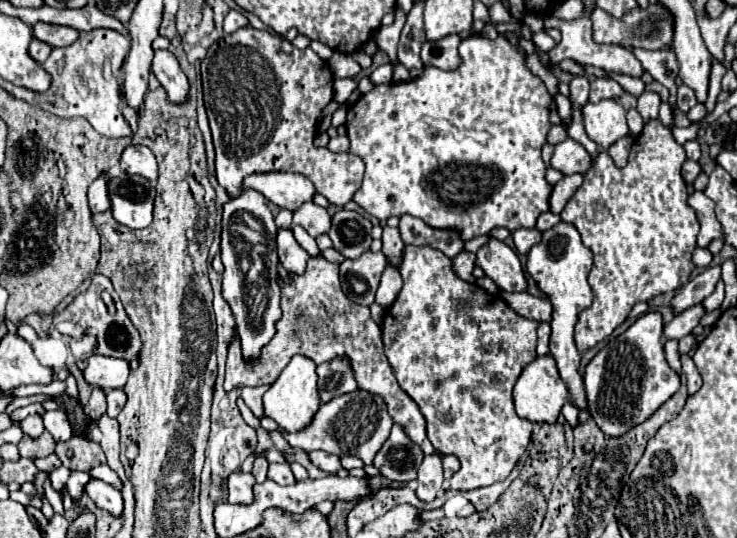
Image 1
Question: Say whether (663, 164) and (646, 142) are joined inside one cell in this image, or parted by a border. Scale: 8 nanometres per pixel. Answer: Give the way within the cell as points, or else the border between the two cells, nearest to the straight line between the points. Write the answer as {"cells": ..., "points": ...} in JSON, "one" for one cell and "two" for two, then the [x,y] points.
{"cells":"one","points":[[649,165]]}

